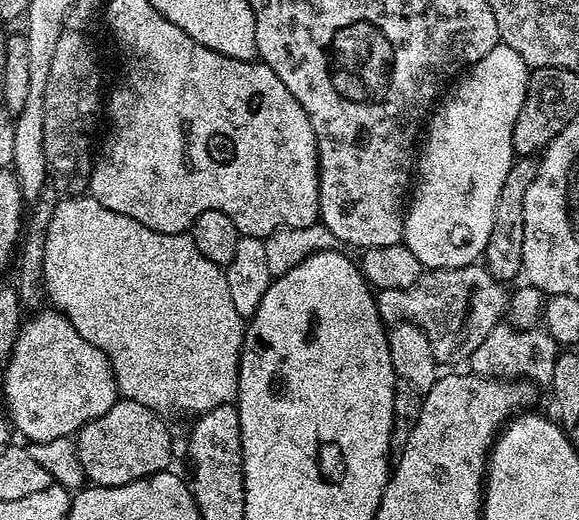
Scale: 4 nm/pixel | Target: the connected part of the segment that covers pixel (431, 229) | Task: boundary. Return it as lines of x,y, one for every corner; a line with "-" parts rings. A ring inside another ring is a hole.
501,42
494,46
494,50
490,50
490,54
486,54
486,58
482,58
477,64
473,64
471,68
467,69
447,89
443,99
435,105
434,111
427,121
426,135
423,137
422,147
419,149
418,159
414,165
416,177
414,187
410,192
410,199
406,204
404,239
402,241
418,257
418,262
424,264
425,269
457,268
458,266
475,264
483,257
484,251
486,250
486,242
490,242
490,230
494,230
494,205
498,203
498,193
502,190
502,181
506,179
506,173
510,170
514,159
514,153
512,151
512,127
514,126
514,122
518,122
518,110
522,110
522,102
528,93
529,75
530,69
528,63
524,61
522,54
518,54
518,50
514,50

